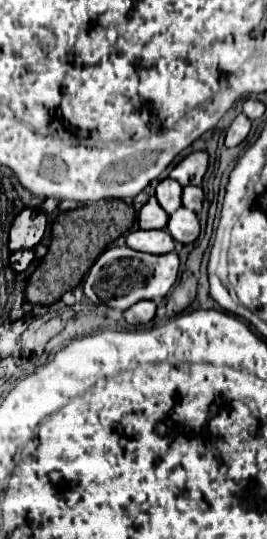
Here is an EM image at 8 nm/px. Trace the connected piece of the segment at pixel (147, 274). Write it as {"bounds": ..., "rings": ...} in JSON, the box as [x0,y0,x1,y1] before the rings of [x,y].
{"bounds":[83,244,179,310],"rings":[[[125,244],[111,246],[91,266],[89,274],[83,280],[83,290],[85,290],[85,296],[95,304],[101,302],[111,308],[127,310],[139,300],[153,300],[153,302],[163,300],[171,290],[171,286],[177,282],[177,272],[179,272],[177,252],[145,254]]]}

